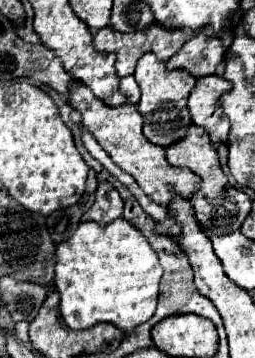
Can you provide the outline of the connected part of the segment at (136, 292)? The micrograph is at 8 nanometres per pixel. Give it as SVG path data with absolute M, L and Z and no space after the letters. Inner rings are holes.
M121 216L105 226L81 222L75 236L57 244L55 258L55 288L61 294L59 310L71 330L111 322L123 332L131 332L155 314L163 270L147 238L127 218Z

